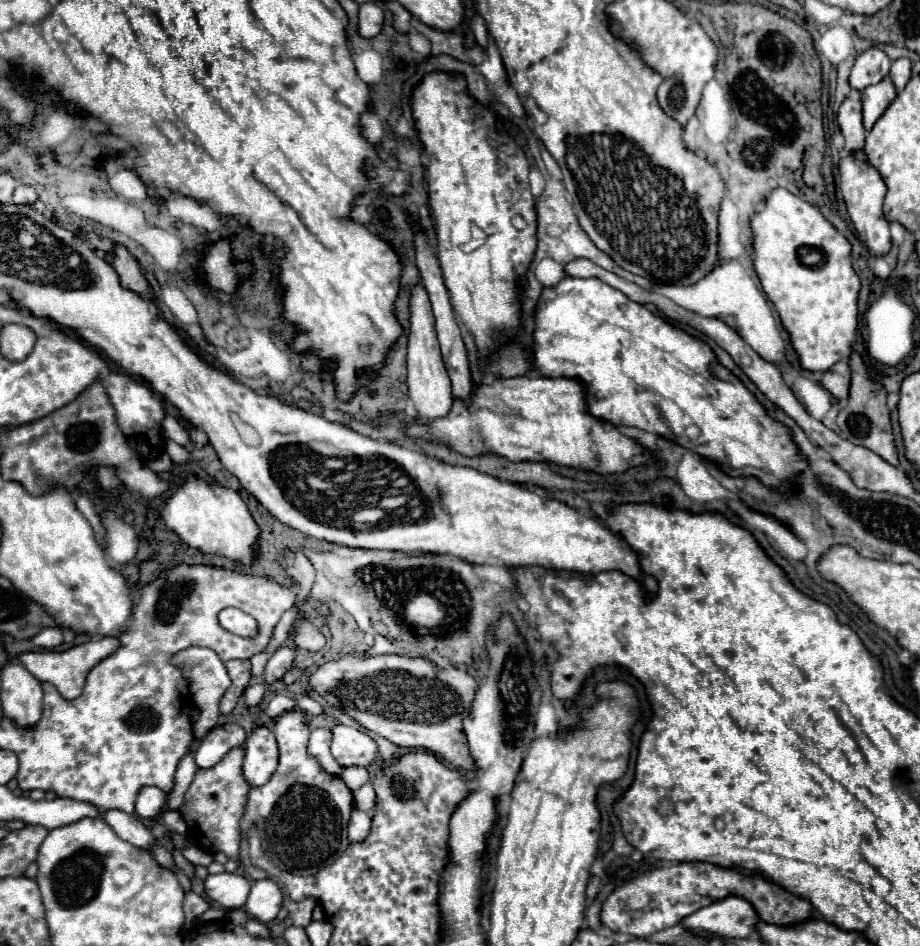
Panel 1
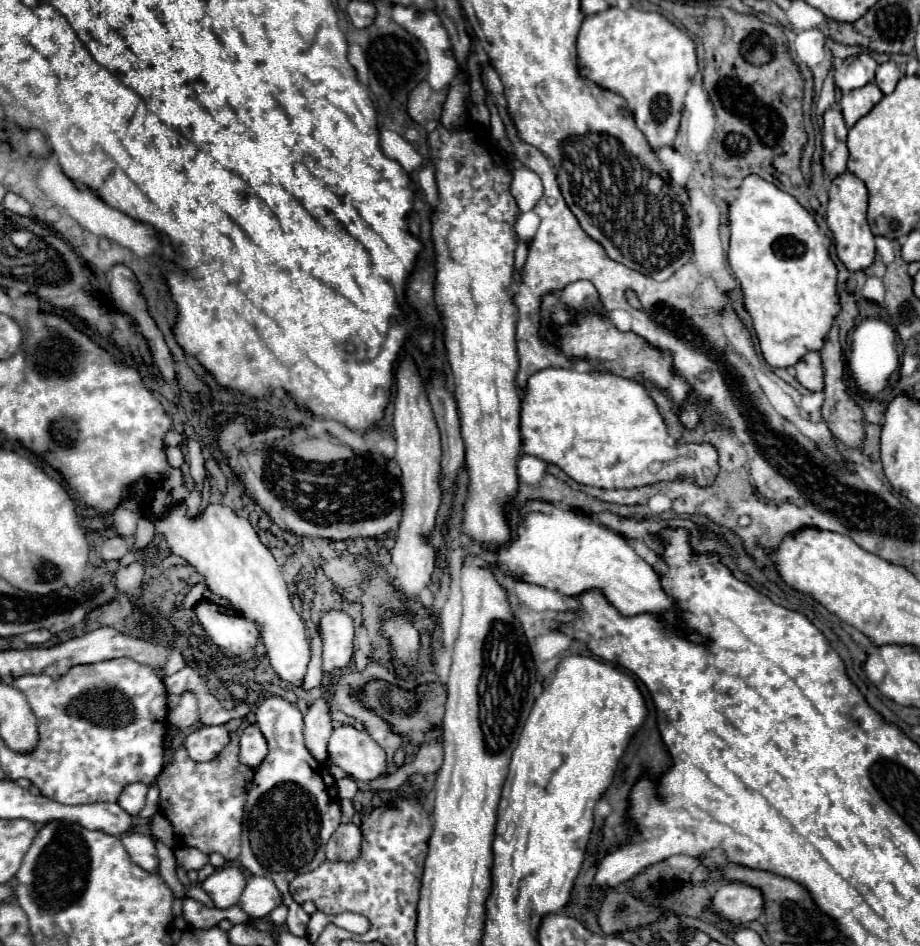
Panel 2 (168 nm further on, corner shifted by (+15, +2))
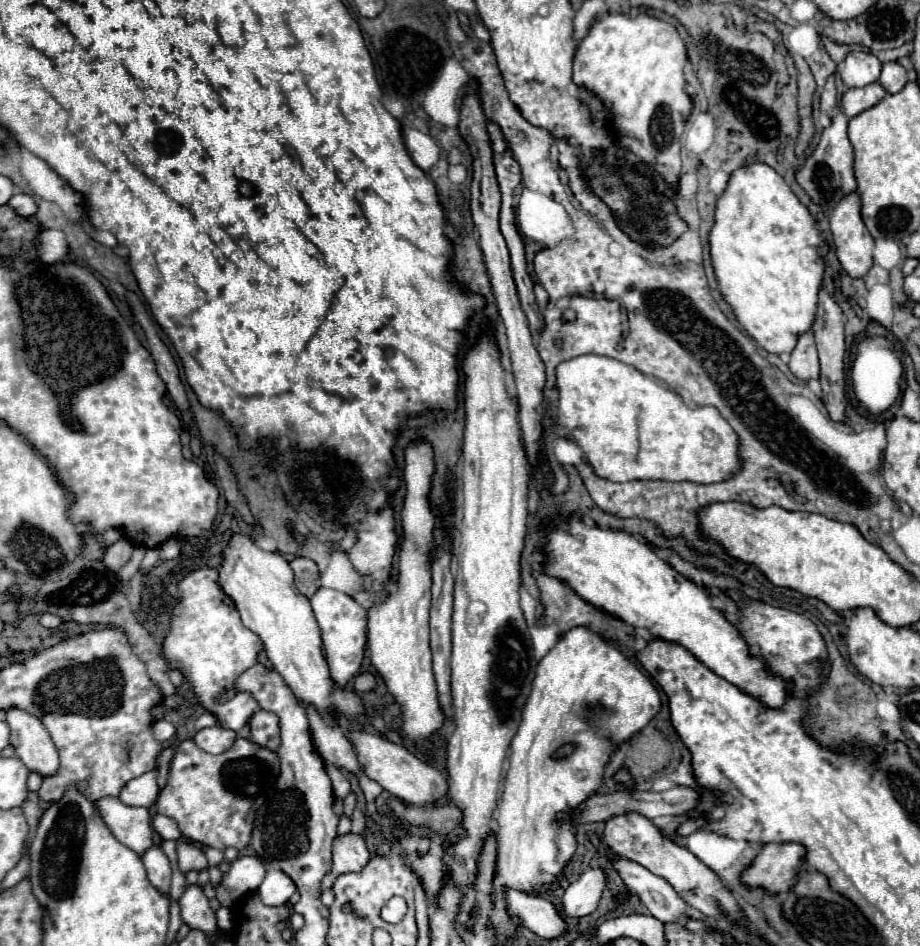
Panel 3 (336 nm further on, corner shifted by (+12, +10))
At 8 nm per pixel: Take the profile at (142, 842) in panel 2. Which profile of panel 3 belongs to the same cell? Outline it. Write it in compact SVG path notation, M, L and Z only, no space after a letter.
M153 846L143 854L143 864L147 870L147 880L161 892L161 894L169 894L169 886L171 886L171 866L167 856L163 854L161 848Z

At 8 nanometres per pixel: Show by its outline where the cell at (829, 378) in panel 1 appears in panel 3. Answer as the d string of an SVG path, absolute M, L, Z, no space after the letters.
M805 332L799 336L797 346L791 352L789 370L793 372L793 376L801 380L819 378L819 358L817 358L817 348L811 332Z

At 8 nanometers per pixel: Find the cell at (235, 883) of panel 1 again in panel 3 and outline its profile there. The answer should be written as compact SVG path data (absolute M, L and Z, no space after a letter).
M241 856L231 862L217 886L217 900L221 906L233 906L241 896L259 888L265 878L265 864L257 856Z

